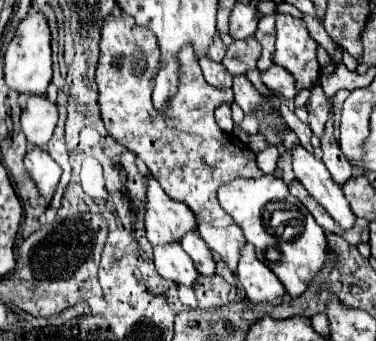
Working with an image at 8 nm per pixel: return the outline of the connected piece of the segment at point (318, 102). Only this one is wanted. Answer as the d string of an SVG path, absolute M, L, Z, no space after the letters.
M317 79L317 85L309 89L311 91L311 97L307 101L307 111L309 111L309 127L311 131L321 137L323 135L323 125L327 121L327 115L329 115L329 99L325 97L323 89L321 89L321 81Z

